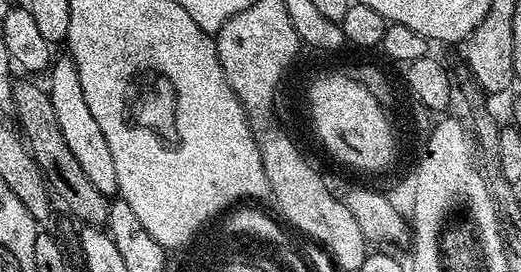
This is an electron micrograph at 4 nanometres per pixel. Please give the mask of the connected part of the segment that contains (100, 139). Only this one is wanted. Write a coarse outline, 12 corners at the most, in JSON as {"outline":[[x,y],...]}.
{"outline":[[73,59],[48,71],[49,99],[67,148],[106,196],[115,159]]}

